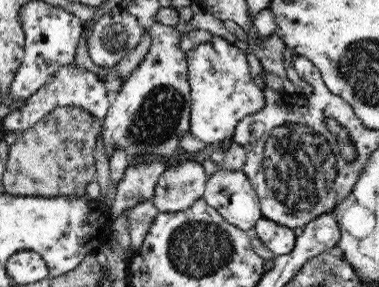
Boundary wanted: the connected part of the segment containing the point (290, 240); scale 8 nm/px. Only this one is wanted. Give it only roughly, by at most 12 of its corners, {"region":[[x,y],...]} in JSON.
{"region":[[261,217],[252,230],[275,255],[293,251],[290,227]]}

